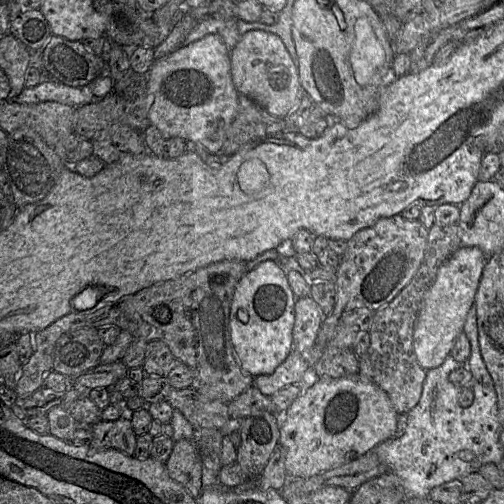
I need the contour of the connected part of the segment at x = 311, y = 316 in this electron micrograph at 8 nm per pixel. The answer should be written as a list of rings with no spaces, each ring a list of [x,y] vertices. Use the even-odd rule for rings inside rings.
[[[311,296],[295,300],[295,322],[292,333],[293,349],[301,353],[306,359],[306,353],[313,346],[325,316]]]

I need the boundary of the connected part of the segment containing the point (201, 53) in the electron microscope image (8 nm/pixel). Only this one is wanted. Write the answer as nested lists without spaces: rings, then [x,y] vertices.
[[[208,34],[154,60],[148,73],[148,120],[164,138],[180,137],[219,153],[238,111],[230,52],[218,34]]]

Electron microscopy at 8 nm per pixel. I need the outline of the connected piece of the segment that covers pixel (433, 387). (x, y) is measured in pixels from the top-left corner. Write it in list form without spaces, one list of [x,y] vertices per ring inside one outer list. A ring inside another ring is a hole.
[[[474,303],[468,311],[463,332],[471,344],[469,359],[460,363],[449,354],[439,367],[427,370],[419,402],[407,413],[405,433],[399,438],[391,438],[378,444],[372,450],[386,466],[387,473],[394,474],[399,479],[405,499],[427,498],[434,487],[478,472],[481,466],[488,463],[498,466],[502,460],[502,424],[498,418],[497,395],[482,358]],[[463,364],[471,372],[473,379],[474,400],[467,408],[461,407],[458,402],[463,387],[448,379],[449,374],[463,367]]]

